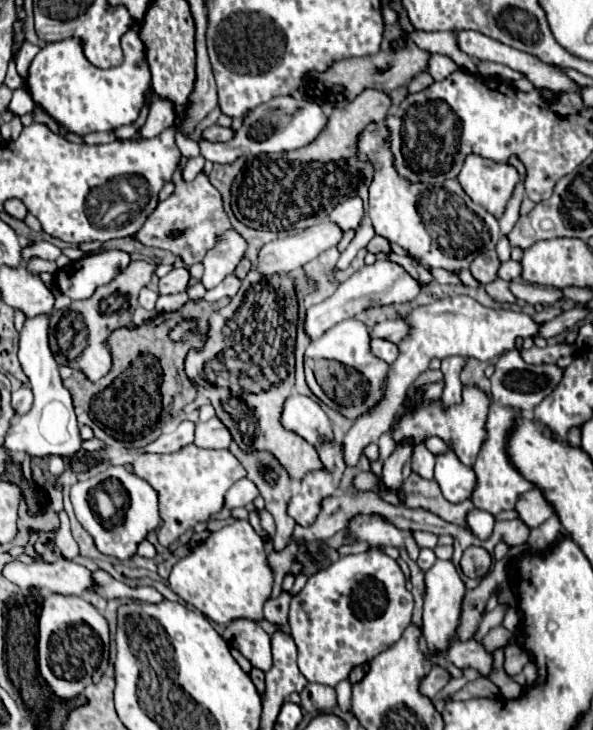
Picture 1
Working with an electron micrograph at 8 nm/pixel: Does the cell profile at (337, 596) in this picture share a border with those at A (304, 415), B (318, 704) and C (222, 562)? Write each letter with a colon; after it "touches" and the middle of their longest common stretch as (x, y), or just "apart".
A: apart
B: touches (321, 684)
C: apart

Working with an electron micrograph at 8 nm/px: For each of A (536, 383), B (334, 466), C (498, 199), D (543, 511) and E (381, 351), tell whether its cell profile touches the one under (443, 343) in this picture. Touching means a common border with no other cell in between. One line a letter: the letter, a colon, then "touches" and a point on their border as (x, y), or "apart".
A: touches (501, 354)
B: touches (341, 452)
C: apart
D: apart
E: touches (397, 355)

